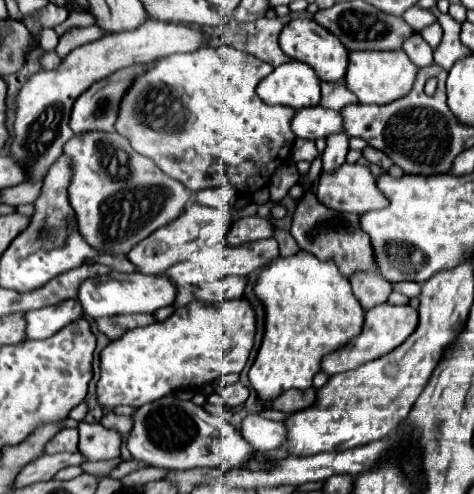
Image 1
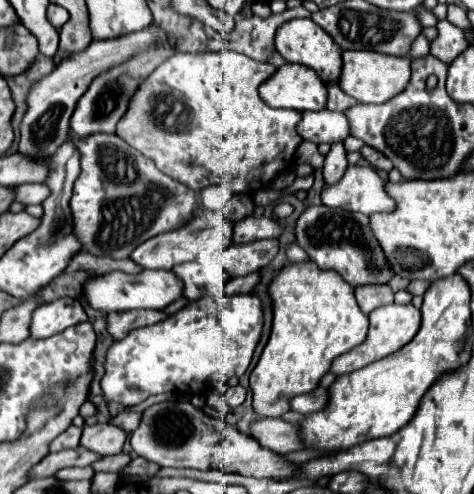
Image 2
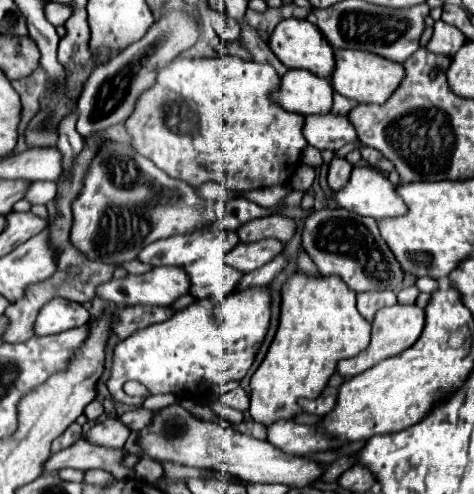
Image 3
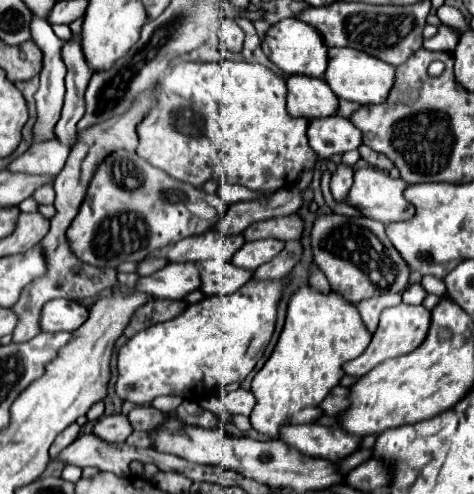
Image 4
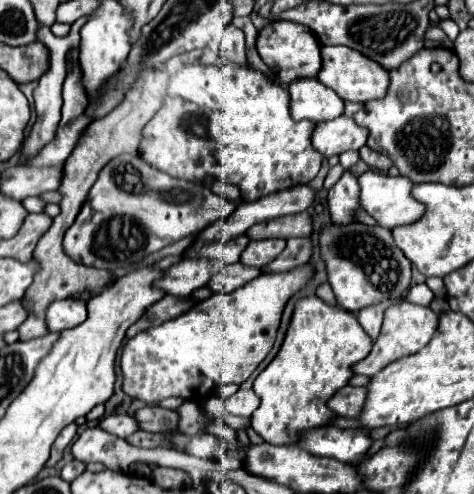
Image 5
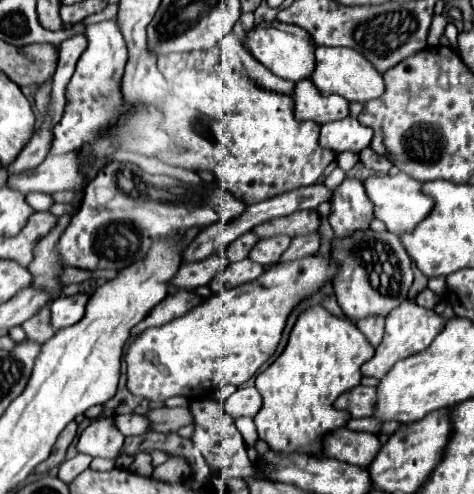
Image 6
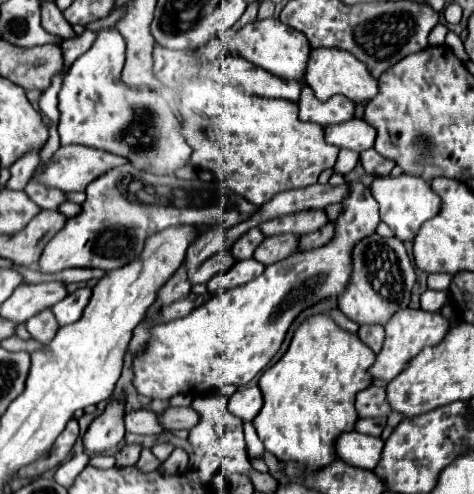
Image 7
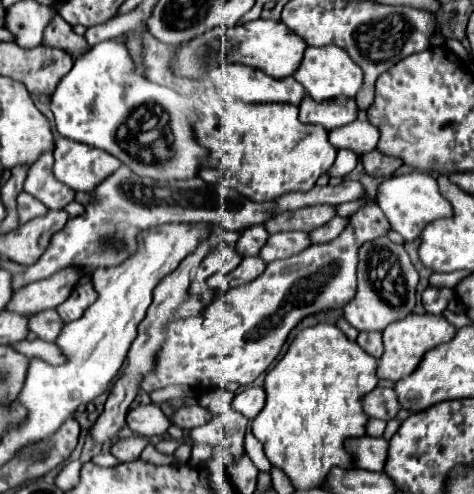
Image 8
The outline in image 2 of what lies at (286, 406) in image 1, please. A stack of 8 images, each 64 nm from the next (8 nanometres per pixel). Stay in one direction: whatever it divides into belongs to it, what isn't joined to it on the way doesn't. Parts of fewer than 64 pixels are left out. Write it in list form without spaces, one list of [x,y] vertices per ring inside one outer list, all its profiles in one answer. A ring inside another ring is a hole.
[[[316,388],[312,390],[312,394],[300,394],[300,396],[294,396],[290,400],[290,410],[294,412],[300,412],[300,414],[310,414],[310,412],[318,412],[326,406],[326,400],[328,400],[328,394],[326,394],[326,388]]]

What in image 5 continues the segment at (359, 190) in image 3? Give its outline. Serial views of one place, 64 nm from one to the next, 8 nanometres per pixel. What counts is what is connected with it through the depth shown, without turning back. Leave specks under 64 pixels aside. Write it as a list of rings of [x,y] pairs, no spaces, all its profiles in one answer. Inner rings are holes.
[[[366,170],[366,172],[362,172],[358,176],[358,186],[360,186],[360,208],[366,210],[384,228],[412,224],[424,212],[424,206],[420,202],[416,202],[412,198],[412,194],[410,194],[414,184],[404,176],[392,178],[392,176],[384,174],[384,172],[378,172],[378,170]]]

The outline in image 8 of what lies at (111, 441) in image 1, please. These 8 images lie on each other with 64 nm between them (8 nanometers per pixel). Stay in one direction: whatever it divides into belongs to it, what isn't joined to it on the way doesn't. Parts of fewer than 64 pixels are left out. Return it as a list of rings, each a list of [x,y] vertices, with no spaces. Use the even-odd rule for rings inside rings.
[[[146,404],[130,410],[126,422],[128,428],[138,436],[160,436],[170,428],[170,420],[154,404]]]

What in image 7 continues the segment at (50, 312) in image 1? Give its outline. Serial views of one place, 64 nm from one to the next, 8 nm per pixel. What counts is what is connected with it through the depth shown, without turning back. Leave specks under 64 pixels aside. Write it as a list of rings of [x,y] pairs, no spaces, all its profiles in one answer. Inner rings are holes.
[[[80,288],[74,294],[68,294],[64,300],[56,302],[50,310],[56,316],[58,326],[66,326],[66,324],[72,324],[72,322],[80,320],[88,300],[90,300],[90,288]]]

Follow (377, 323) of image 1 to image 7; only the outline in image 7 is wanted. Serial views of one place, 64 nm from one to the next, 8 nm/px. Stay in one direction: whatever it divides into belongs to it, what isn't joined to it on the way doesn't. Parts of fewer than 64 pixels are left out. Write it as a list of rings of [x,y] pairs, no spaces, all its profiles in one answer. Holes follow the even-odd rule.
[[[402,308],[400,312],[396,312],[396,316],[392,316],[392,320],[388,320],[384,346],[376,354],[376,362],[372,364],[372,370],[368,370],[368,372],[374,378],[390,382],[404,368],[404,364],[408,360],[412,360],[422,348],[436,346],[446,336],[448,330],[450,330],[450,322],[444,316],[440,316],[438,312],[426,312],[422,308]]]

